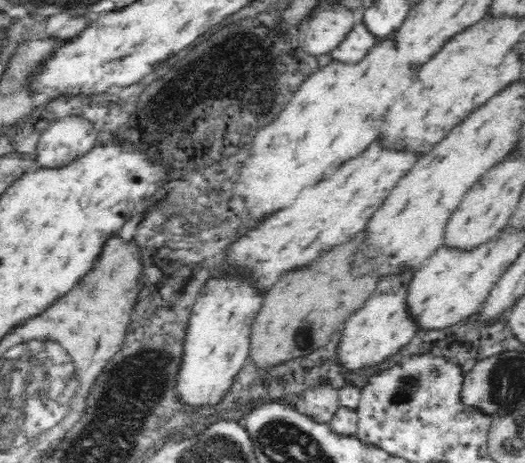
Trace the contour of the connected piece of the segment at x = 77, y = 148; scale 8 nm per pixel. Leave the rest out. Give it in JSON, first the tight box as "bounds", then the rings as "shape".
{"bounds":[33,116,98,168],"shape":[[[68,116],[56,120],[40,136],[33,159],[40,168],[62,168],[98,144],[98,132],[88,119]]]}

